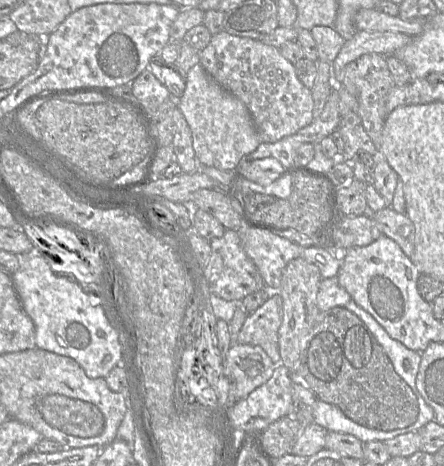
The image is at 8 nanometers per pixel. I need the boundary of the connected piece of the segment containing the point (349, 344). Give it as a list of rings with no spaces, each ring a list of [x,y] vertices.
[[[344,307],[320,311],[318,321],[302,341],[300,361],[293,376],[304,383],[318,400],[339,407],[349,419],[361,426],[379,431],[402,429],[412,425],[419,414],[413,379],[416,382],[419,371],[417,364],[418,360],[421,360],[421,353],[408,349],[400,342],[396,344],[396,349],[402,352],[404,357],[408,357],[409,376],[405,366],[402,366],[402,375],[394,372],[373,333],[354,313]]]

